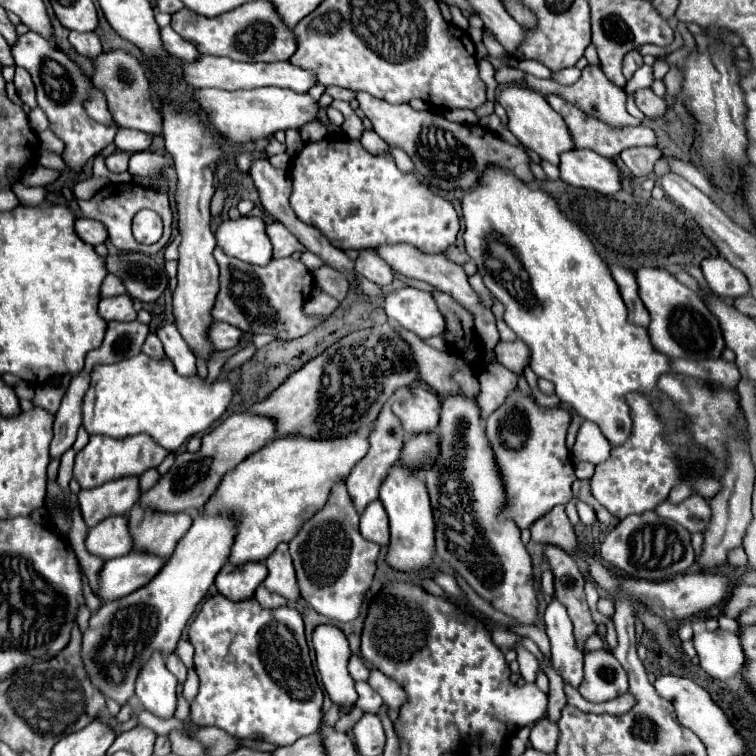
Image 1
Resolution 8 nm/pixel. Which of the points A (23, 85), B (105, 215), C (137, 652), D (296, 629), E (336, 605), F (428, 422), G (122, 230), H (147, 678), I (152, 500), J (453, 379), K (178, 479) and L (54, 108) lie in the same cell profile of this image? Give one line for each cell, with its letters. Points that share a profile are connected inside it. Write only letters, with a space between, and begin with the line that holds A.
A
B G
C
D
E
F
H
I K
J
L

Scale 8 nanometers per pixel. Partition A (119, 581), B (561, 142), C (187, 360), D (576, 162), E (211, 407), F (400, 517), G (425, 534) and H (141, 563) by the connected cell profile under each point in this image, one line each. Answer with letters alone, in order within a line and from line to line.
A H
B
C
D
E
F G

